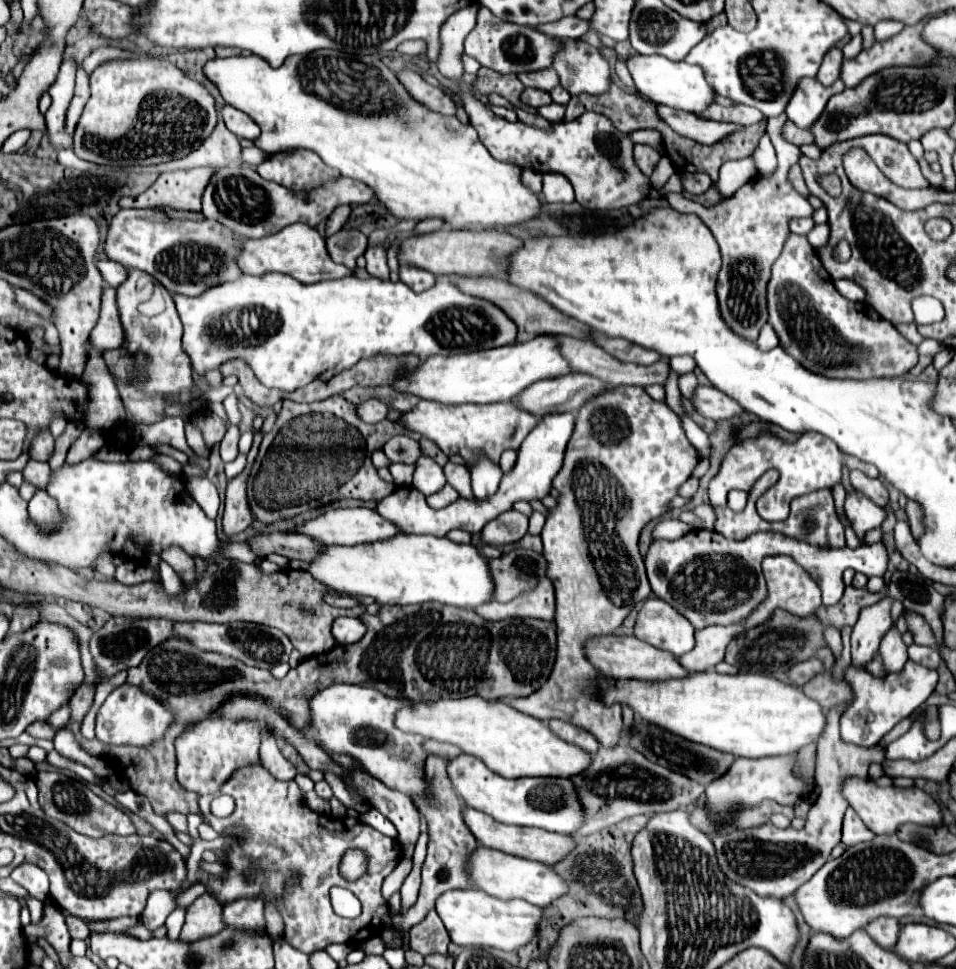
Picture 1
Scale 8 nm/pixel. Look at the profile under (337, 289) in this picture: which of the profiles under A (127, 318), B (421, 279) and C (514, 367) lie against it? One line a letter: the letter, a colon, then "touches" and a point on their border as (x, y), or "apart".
A: touches (182, 331)
B: touches (419, 291)
C: touches (466, 351)

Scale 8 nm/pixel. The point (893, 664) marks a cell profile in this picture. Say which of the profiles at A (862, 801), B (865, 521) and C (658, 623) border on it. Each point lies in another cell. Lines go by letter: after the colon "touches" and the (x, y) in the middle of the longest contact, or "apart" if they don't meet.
A: apart
B: apart
C: apart

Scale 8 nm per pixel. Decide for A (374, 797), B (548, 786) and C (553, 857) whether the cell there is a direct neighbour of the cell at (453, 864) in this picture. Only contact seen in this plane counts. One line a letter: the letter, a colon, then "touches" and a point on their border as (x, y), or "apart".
A: touches (417, 807)
B: touches (452, 784)
C: touches (468, 828)

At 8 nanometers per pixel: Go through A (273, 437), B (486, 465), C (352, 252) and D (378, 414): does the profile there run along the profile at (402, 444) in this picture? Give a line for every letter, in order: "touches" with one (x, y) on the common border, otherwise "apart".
A: touches (403, 434)
B: apart
C: apart
D: apart

